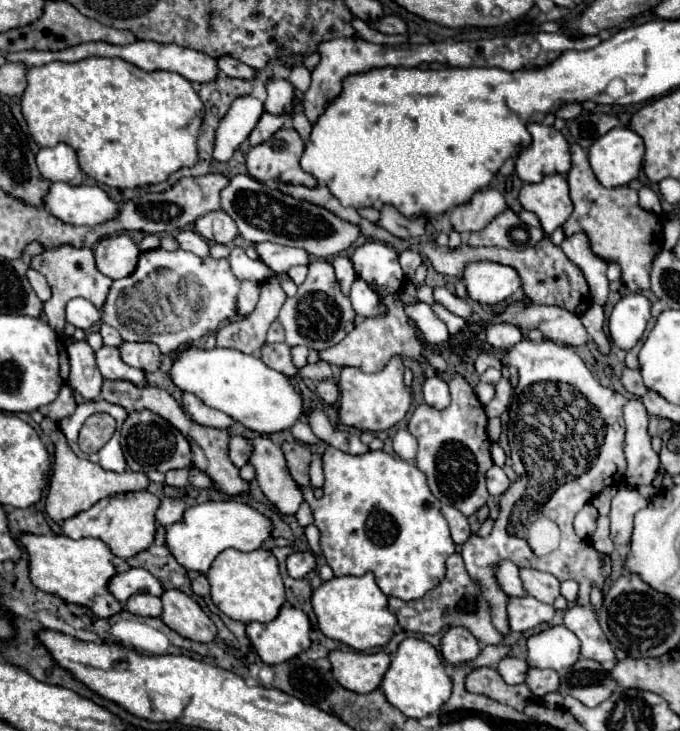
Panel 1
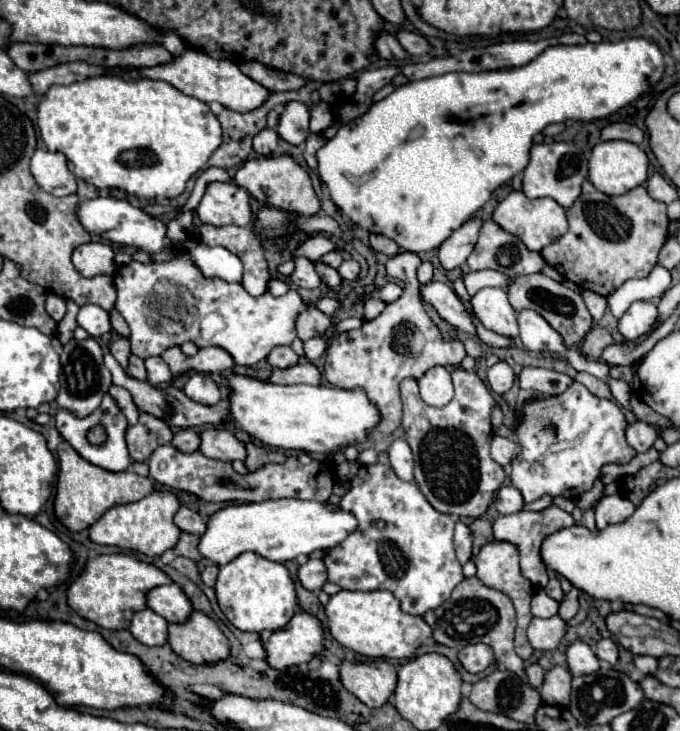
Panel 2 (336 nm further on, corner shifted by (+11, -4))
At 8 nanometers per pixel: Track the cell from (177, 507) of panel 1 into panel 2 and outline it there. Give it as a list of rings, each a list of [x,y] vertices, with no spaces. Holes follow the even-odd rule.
[[[182,506],[176,516],[174,516],[174,524],[182,530],[182,532],[188,532],[188,534],[196,534],[200,536],[204,530],[206,530],[206,522],[198,516],[198,512]]]

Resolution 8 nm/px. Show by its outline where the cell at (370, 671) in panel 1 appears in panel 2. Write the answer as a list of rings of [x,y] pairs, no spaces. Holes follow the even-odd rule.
[[[382,660],[382,666],[370,662],[340,664],[342,686],[352,692],[360,702],[370,708],[378,708],[390,700],[396,688],[396,666]]]

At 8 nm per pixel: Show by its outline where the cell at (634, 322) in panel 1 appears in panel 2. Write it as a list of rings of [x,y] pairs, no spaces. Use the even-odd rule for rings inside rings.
[[[634,302],[626,314],[618,320],[618,330],[626,340],[634,340],[644,332],[650,332],[656,324],[658,312],[652,302]]]

